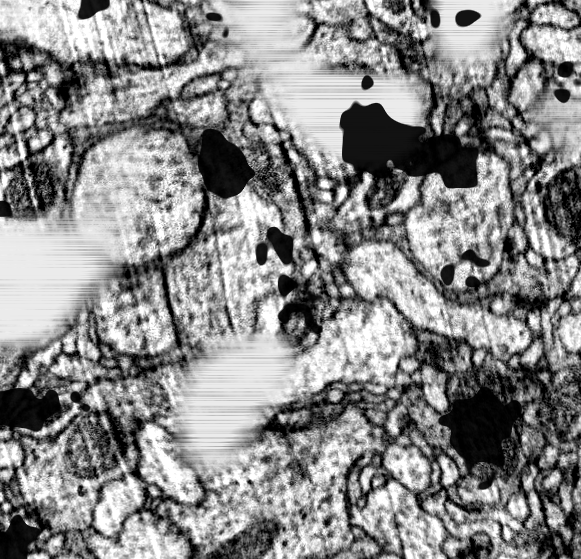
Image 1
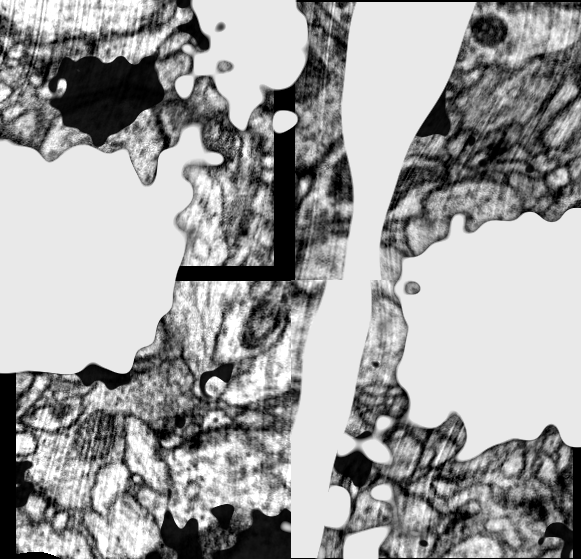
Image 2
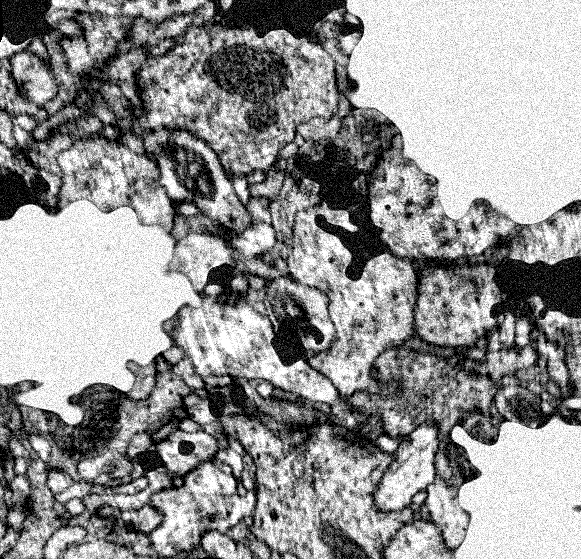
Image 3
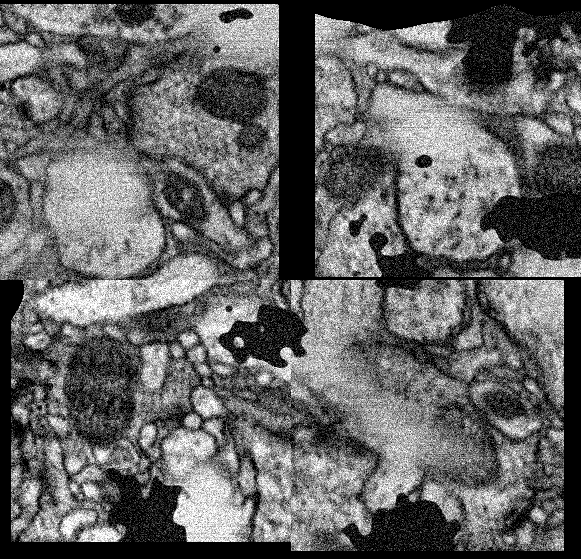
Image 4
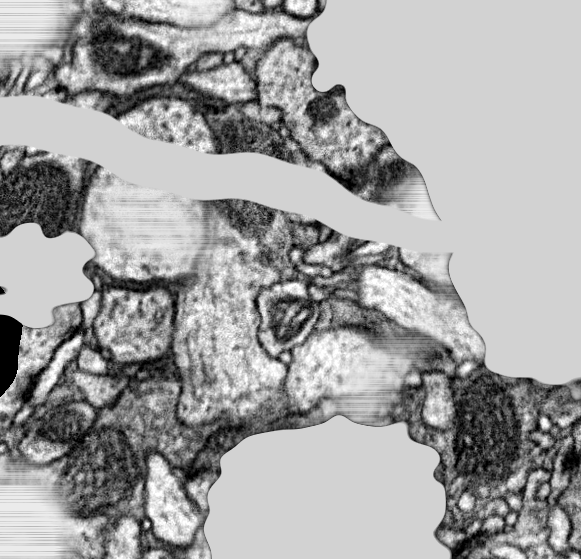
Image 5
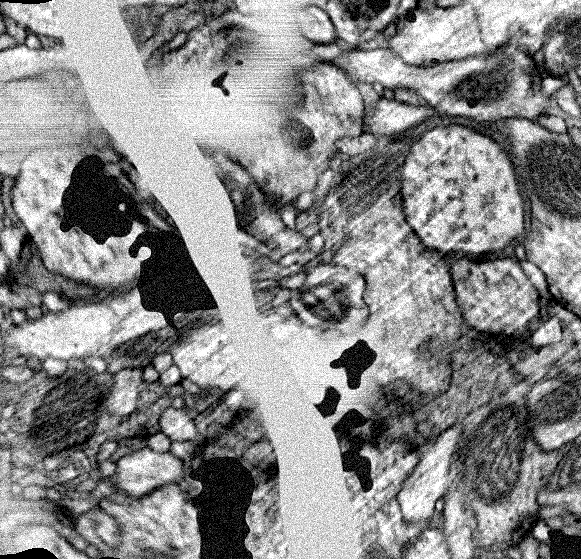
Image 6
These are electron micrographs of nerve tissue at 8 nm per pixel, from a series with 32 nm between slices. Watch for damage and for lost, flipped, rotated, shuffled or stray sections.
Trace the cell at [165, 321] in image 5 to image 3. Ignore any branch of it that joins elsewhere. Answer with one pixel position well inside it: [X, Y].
[457, 306]

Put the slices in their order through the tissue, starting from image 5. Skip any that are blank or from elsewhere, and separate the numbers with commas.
5, 6, 4, 3, 1, 2

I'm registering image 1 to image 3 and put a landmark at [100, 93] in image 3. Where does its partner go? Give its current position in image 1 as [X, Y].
[467, 103]

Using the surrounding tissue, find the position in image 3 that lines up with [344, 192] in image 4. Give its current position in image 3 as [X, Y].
[310, 191]

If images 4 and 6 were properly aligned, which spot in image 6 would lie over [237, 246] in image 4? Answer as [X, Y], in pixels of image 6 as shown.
[286, 245]

